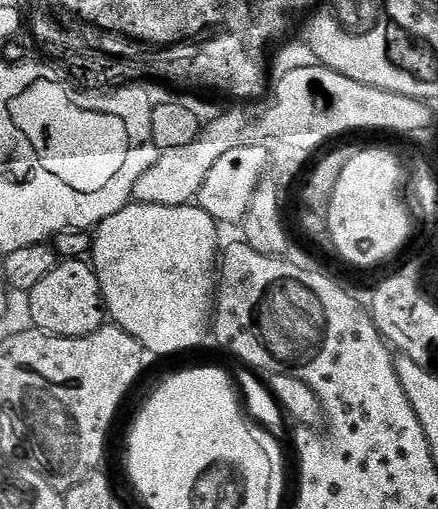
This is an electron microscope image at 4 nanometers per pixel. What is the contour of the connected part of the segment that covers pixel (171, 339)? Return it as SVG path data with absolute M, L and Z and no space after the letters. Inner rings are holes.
M132 203L124 207L121 211L117 211L117 215L109 215L109 219L105 219L101 224L96 225L93 230L94 241L92 243L91 251L89 254L89 264L94 269L97 279L101 283L101 291L103 292L103 304L106 312L109 314L110 320L114 324L118 325L120 329L126 331L129 335L133 335L133 339L137 339L137 343L141 343L148 354L155 355L160 353L161 356L167 357L170 353L183 353L186 349L195 349L203 340L208 340L209 330L213 325L213 306L215 303L215 295L217 292L217 258L221 253L221 244L219 245L219 232L221 232L220 226L214 221L211 216L207 214L204 209L199 208L198 204L192 203L190 205L178 205L177 207L165 207L164 205L141 205L138 203Z

